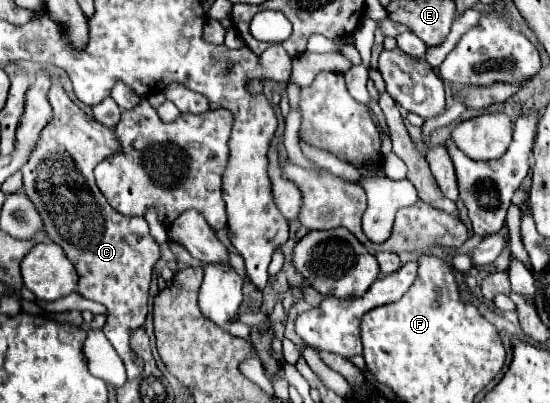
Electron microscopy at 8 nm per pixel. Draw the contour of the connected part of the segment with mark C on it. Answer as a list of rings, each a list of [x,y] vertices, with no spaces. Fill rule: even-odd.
[[[53,79],[47,99],[54,109],[54,119],[42,131],[40,145],[36,145],[24,169],[20,169],[24,175],[24,191],[40,211],[48,237],[64,249],[74,265],[78,273],[76,291],[84,299],[108,307],[108,321],[102,331],[122,357],[128,379],[136,379],[142,373],[142,361],[130,349],[128,337],[130,331],[142,327],[146,321],[152,267],[160,259],[160,247],[150,235],[144,217],[128,217],[114,211],[96,187],[94,167],[104,161],[104,157],[120,153],[114,129],[94,121],[94,129],[88,131],[88,119],[92,117],[70,101],[56,79]]]

